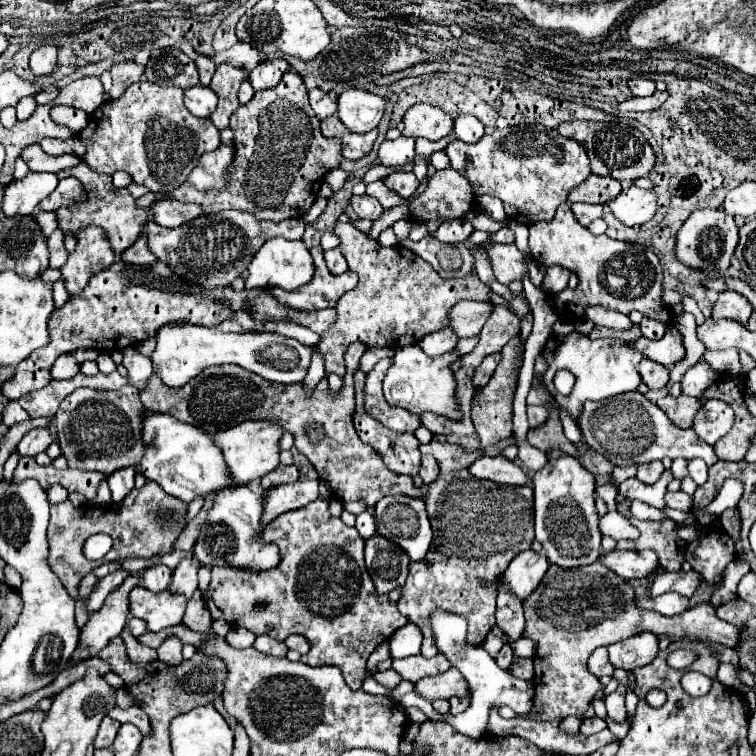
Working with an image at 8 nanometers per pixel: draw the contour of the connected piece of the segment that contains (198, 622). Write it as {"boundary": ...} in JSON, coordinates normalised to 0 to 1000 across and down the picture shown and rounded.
{"boundary":[[[249,795],[246,813],[243,813],[241,824],[246,829],[251,829],[254,835],[280,837],[280,816],[278,816],[278,808],[272,806],[270,795]]]}

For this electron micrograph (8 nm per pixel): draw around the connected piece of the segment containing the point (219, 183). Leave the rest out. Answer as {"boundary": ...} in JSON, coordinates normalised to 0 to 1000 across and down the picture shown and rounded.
{"boundary":[[[291,192],[288,197],[267,205],[262,218],[249,231],[249,239],[262,253],[299,250],[307,210],[310,210],[310,194],[307,192]]]}

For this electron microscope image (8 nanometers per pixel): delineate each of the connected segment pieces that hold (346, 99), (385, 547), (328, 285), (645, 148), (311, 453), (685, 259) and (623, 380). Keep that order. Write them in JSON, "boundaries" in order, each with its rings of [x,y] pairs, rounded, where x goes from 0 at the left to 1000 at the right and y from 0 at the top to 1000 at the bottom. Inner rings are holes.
{"boundaries":[[[[460,118],[447,128],[447,155],[466,176],[497,171],[508,149],[508,131],[476,118]]],[[[492,708],[484,713],[481,739],[503,787],[513,787],[519,779],[534,774],[542,739],[524,718],[503,708]]],[[[421,324],[413,327],[413,343],[418,358],[415,358],[415,369],[405,374],[405,380],[394,380],[394,385],[373,385],[370,380],[360,380],[357,388],[368,398],[399,411],[421,411],[421,409],[442,406],[452,388],[471,380],[474,364],[468,364],[466,358],[458,358],[452,364],[439,364],[431,356],[426,335],[429,335],[426,327]]],[[[749,160],[738,165],[738,176],[743,181],[754,181],[765,189],[770,189],[770,194],[775,194],[775,202],[780,205],[780,224],[788,231],[810,231],[817,239],[836,239],[844,234],[854,234],[857,226],[865,218],[865,200],[862,194],[854,189],[854,184],[849,181],[849,176],[839,168],[823,165],[823,163],[791,163],[791,160]]],[[[468,452],[463,456],[455,470],[458,481],[458,496],[455,509],[447,520],[437,517],[437,509],[431,501],[426,501],[415,522],[405,522],[402,507],[384,507],[384,509],[368,509],[349,504],[347,499],[315,485],[315,483],[283,483],[267,491],[267,496],[259,496],[251,501],[243,512],[220,512],[206,496],[198,499],[198,507],[185,517],[185,530],[198,544],[214,544],[220,549],[230,549],[233,554],[241,554],[243,560],[254,560],[267,565],[275,575],[283,575],[294,567],[310,565],[320,557],[339,554],[339,557],[354,557],[368,560],[378,573],[389,575],[392,594],[415,615],[415,620],[423,628],[423,636],[431,636],[437,642],[437,652],[450,660],[452,665],[481,660],[487,665],[487,673],[492,673],[505,657],[511,655],[550,655],[561,657],[561,647],[548,644],[542,628],[524,628],[516,623],[508,612],[500,597],[492,591],[484,591],[466,562],[468,549],[468,488],[474,488],[474,478],[481,467],[481,456]],[[262,525],[262,528],[259,528]],[[262,533],[262,536],[259,536]],[[405,560],[423,560],[431,567],[431,578],[410,589],[402,578],[399,565]]],[[[923,276],[918,279],[902,303],[894,308],[894,343],[921,358],[937,358],[944,364],[958,361],[966,353],[966,343],[971,337],[976,321],[976,300],[971,295],[971,287],[958,282],[955,276]]],[[[757,438],[754,443],[730,443],[717,464],[725,488],[720,493],[720,507],[722,515],[730,522],[738,522],[738,536],[743,536],[759,557],[765,557],[765,549],[770,546],[772,530],[796,530],[820,520],[833,520],[841,517],[844,509],[849,507],[847,493],[844,493],[844,480],[849,478],[849,470],[844,464],[836,464],[828,451],[823,448],[788,448],[783,451],[778,443],[765,443]],[[749,488],[762,499],[759,515],[754,522],[741,522],[733,512],[733,496],[735,491]]]]}

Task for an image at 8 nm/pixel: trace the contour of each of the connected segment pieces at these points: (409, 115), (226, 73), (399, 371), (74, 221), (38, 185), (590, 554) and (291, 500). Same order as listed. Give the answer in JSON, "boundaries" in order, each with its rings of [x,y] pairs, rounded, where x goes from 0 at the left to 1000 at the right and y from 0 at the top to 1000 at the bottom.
{"boundaries":[[[[548,139],[537,147],[532,157],[532,179],[537,181],[563,181],[566,187],[579,187],[598,173],[601,157],[579,142]]],[[[294,83],[288,86],[283,102],[280,102],[280,110],[278,115],[288,123],[291,134],[288,134],[288,142],[286,147],[278,152],[280,163],[288,168],[288,173],[299,171],[302,168],[302,157],[304,152],[317,142],[315,136],[315,115],[317,110],[325,104],[325,97],[323,91],[315,91],[315,89],[307,89],[302,83]]],[[[540,456],[524,464],[521,480],[513,488],[508,499],[508,525],[516,536],[521,538],[534,538],[545,546],[582,546],[593,554],[606,554],[606,541],[601,530],[601,517],[603,517],[603,501],[595,488],[601,478],[606,478],[608,470],[603,464],[593,464],[579,472],[566,472],[556,456]]],[[[103,216],[101,221],[93,221],[93,224],[82,224],[74,229],[79,237],[82,234],[101,234],[108,239],[108,245],[114,247],[116,253],[116,266],[106,269],[106,271],[98,271],[98,274],[90,274],[90,276],[77,276],[71,279],[74,282],[74,292],[77,292],[77,300],[85,306],[85,308],[95,308],[95,311],[103,311],[103,306],[108,306],[111,300],[119,300],[119,298],[127,298],[127,300],[135,300],[138,308],[140,308],[140,316],[146,319],[148,324],[148,332],[151,335],[161,335],[167,332],[177,319],[180,313],[185,311],[188,306],[188,295],[196,295],[201,290],[201,282],[196,276],[185,276],[177,271],[177,261],[167,253],[167,250],[153,250],[148,245],[148,234],[146,231],[132,231],[132,229],[124,229],[116,224],[114,216]]],[[[40,226],[37,234],[8,245],[3,263],[3,282],[13,290],[40,284],[45,274],[74,250],[74,245],[77,234],[71,229]]],[[[725,594],[722,602],[722,618],[717,618],[717,626],[704,631],[709,716],[717,718],[728,745],[751,753],[780,747],[794,734],[796,710],[791,700],[791,679],[786,671],[788,634],[762,604],[754,604],[741,594]]],[[[418,634],[392,636],[386,642],[368,642],[368,644],[354,647],[349,655],[352,655],[352,660],[349,660],[347,697],[352,697],[368,681],[386,676],[386,673],[397,673],[423,657]]]]}

